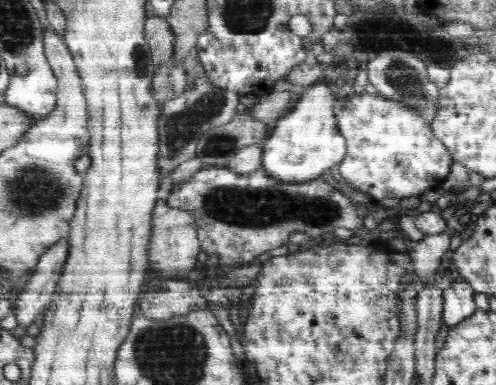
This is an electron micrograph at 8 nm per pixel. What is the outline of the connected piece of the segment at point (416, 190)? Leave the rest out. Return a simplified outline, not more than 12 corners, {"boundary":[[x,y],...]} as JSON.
{"boundary":[[372,94],[338,110],[340,181],[379,202],[455,161],[424,116]]}

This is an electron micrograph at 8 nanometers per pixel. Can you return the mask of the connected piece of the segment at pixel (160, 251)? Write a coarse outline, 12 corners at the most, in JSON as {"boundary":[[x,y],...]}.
{"boundary":[[156,201],[150,268],[186,274],[200,241],[190,212]]}

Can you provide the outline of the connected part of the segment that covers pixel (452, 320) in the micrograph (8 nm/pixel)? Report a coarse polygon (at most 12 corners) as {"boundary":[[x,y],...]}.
{"boundary":[[464,279],[444,289],[448,330],[476,310],[475,290]]}

